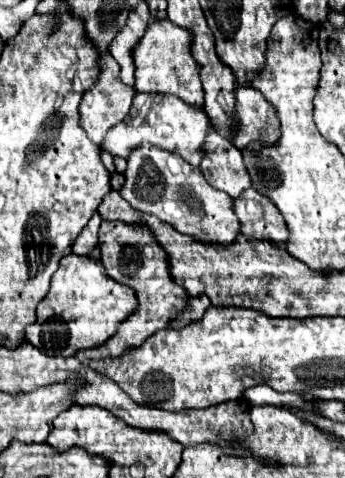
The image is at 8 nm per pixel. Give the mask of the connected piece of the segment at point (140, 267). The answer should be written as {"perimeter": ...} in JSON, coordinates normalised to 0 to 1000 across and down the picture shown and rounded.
{"perimeter":[[[296,460],[284,519],[290,519],[290,544],[307,556],[313,577],[394,607],[400,644],[383,661],[371,661],[365,674],[354,674],[348,690],[313,720],[296,720],[296,728],[267,728],[261,736],[226,736],[232,753],[267,753],[290,745],[348,745],[359,732],[412,720],[412,711],[423,711],[446,695],[487,686],[504,674],[504,665],[522,653],[533,653],[551,628],[539,607],[504,590],[493,573],[487,531],[452,506],[441,481],[423,469],[365,469],[348,460],[336,464]]]}

